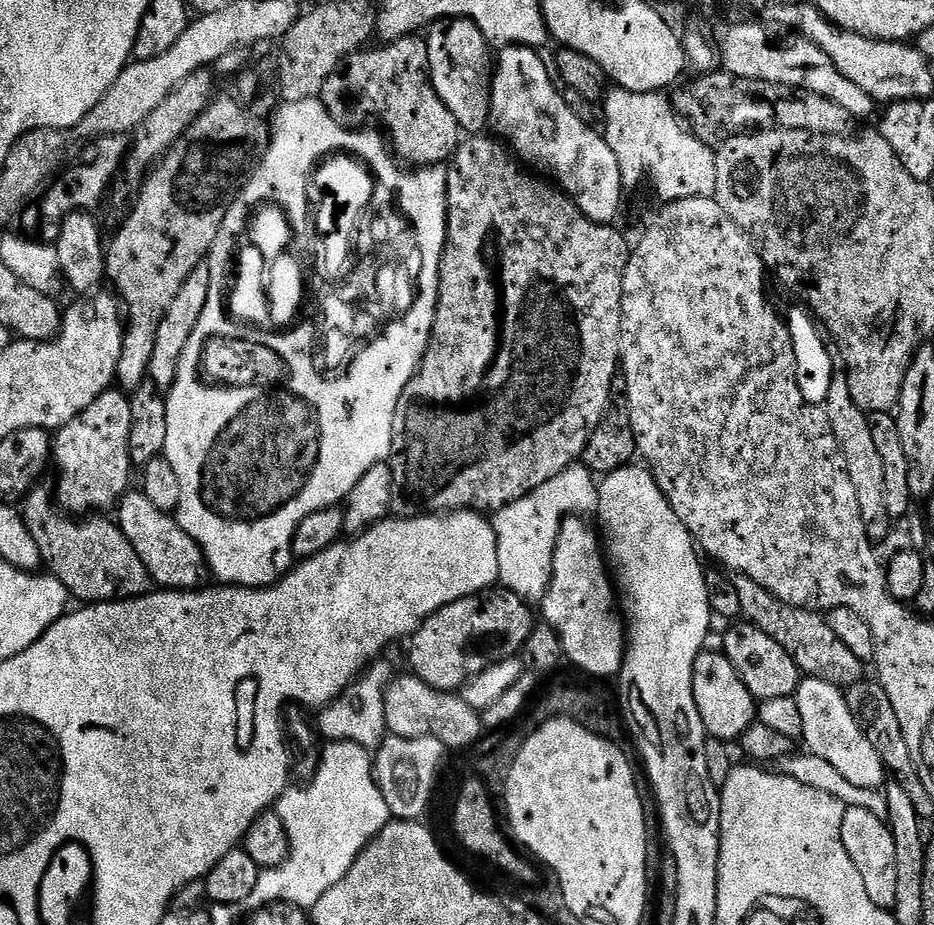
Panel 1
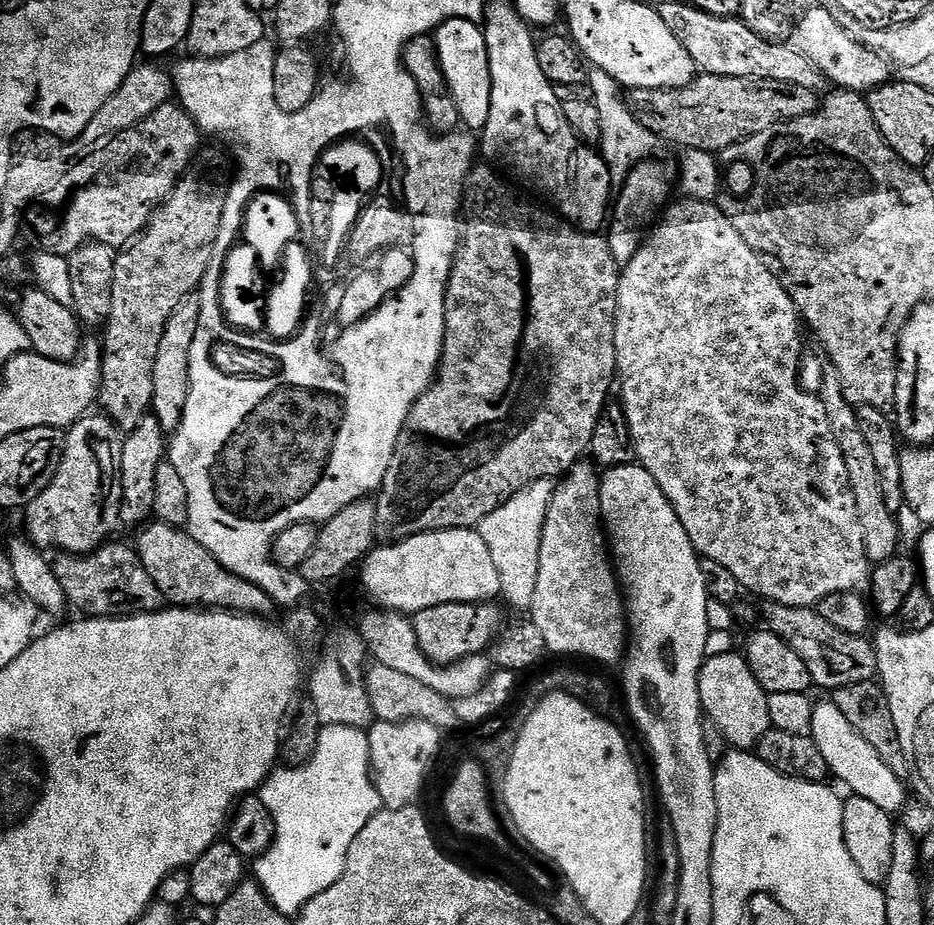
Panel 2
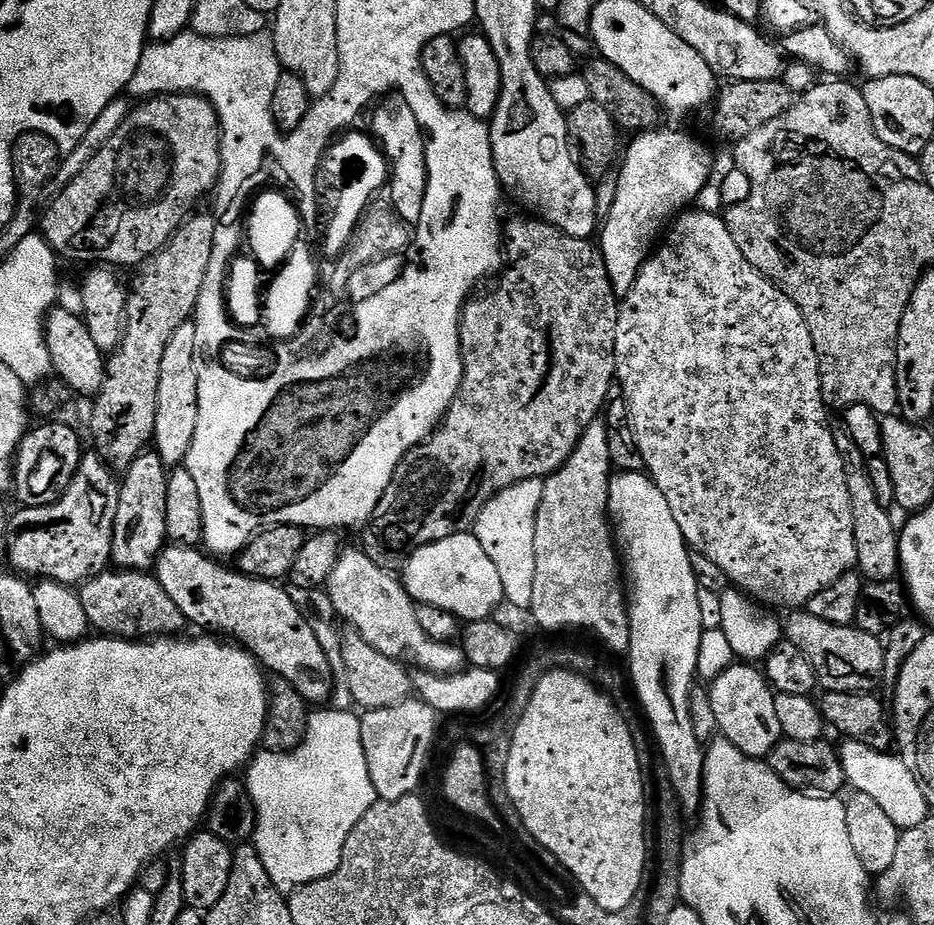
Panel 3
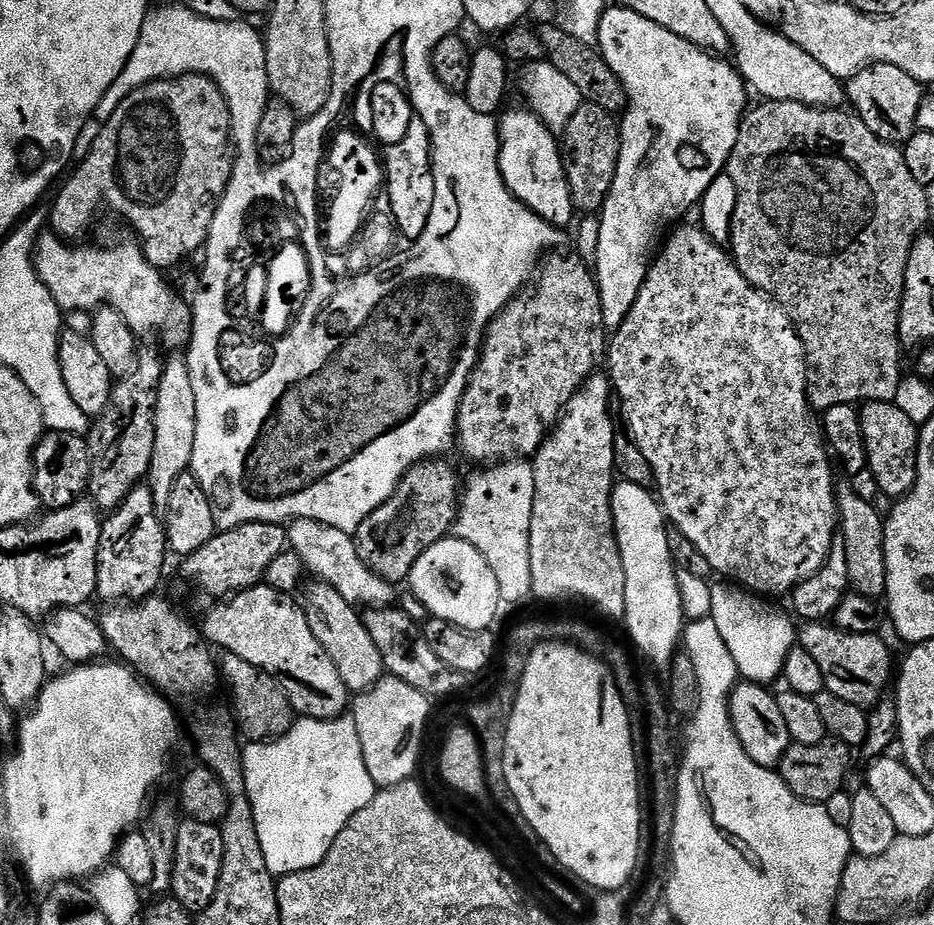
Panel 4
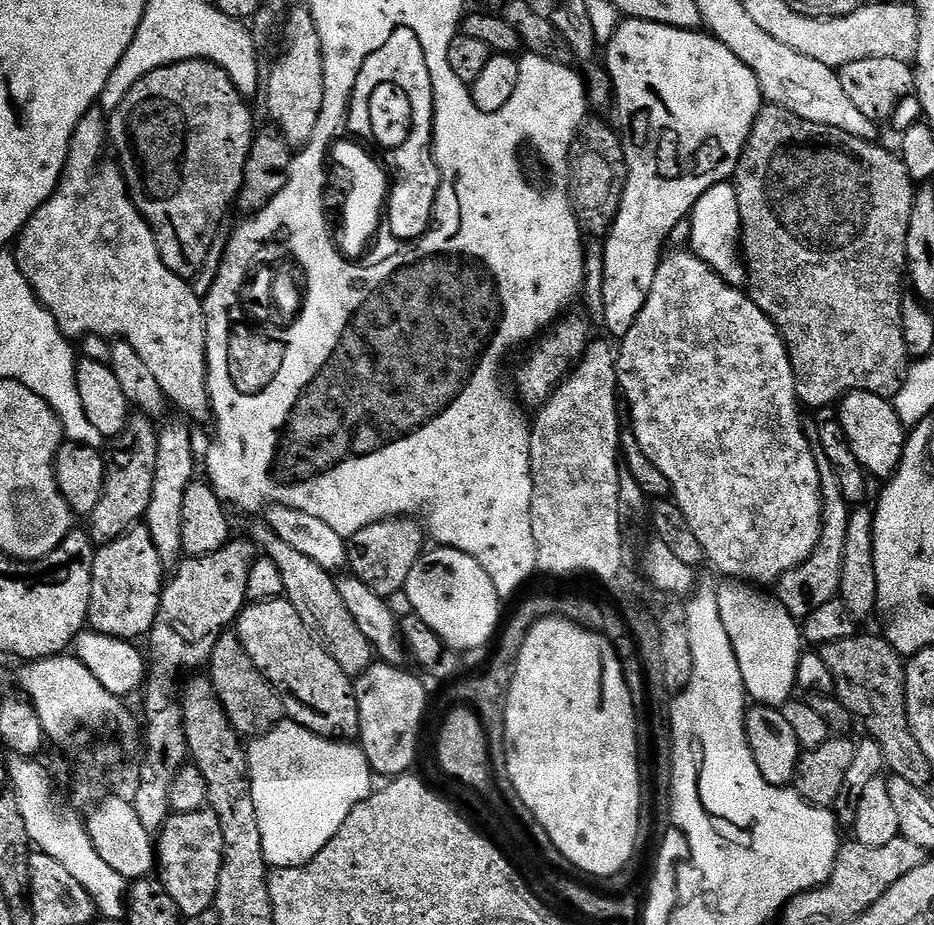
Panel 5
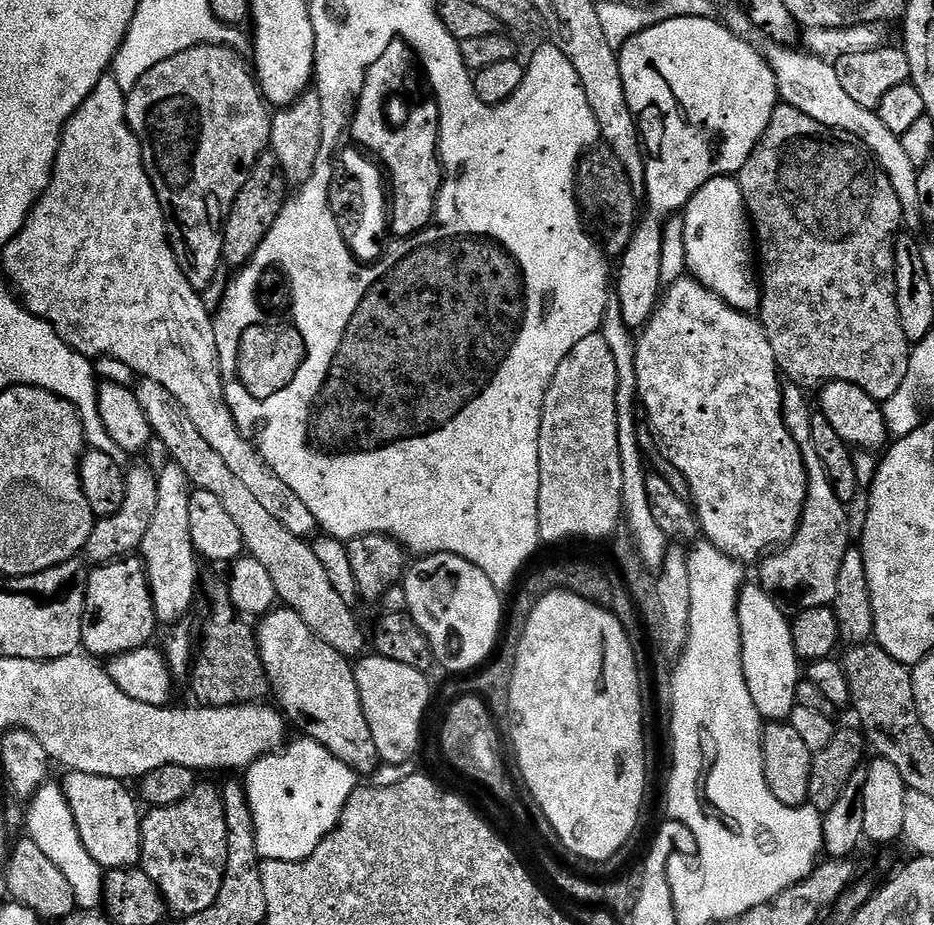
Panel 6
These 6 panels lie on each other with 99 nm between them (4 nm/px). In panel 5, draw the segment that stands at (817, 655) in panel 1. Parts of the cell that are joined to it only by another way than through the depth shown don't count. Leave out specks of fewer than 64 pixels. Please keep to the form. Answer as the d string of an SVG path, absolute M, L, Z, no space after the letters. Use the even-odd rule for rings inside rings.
M857 634L842 642L825 644L822 655L830 674L834 674L835 695L850 709L853 717L864 719L867 734L879 740L889 761L900 760L913 747L908 727L908 689L906 664L887 639Z

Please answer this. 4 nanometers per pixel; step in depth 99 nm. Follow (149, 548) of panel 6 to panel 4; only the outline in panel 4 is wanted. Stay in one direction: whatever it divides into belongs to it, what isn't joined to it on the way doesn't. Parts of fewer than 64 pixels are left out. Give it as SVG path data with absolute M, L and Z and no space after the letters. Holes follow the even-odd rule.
M169 359L165 363L160 388L156 393L158 406L156 407L156 437L150 487L156 493L157 501L164 502L171 497L176 479L191 469L194 438L198 430L198 402L195 401L194 382L187 363L183 359L172 361Z

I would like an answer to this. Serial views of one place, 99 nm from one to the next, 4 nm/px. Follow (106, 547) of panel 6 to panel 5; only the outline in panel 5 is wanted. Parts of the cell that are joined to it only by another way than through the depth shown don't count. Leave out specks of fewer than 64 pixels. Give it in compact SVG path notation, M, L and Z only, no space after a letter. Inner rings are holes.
M136 414L111 441L112 456L107 457L108 474L104 493L87 517L86 531L97 545L109 544L114 538L137 527L147 517L150 498L154 494L154 474L158 466L158 428L149 417Z

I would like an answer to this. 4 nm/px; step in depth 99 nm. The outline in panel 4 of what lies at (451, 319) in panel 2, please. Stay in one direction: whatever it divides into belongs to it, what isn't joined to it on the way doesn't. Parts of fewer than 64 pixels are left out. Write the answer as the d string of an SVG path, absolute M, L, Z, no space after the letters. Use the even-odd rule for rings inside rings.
M579 254L555 256L539 269L534 283L525 287L496 316L486 333L486 343L464 392L458 417L458 448L460 444L470 459L480 463L477 465L535 457L546 437L559 424L572 395L593 376L603 360L605 363L610 332L604 326L603 298L596 273ZM444 458L420 461L413 465L404 479L400 481L396 493L382 507L374 510L374 514L365 518L360 528L355 529L354 539L360 549L361 558L383 580L407 581L412 575L412 567L418 562L418 558L422 554L426 554L426 550L430 550L430 546L445 539L453 531L460 515L461 503L462 480L456 477L455 470L444 461Z

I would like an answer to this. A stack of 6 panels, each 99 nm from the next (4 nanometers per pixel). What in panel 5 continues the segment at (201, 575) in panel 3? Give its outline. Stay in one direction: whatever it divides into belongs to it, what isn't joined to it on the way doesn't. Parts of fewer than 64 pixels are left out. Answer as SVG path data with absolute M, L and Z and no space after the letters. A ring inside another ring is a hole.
M288 598L257 600L249 603L240 613L238 635L246 654L258 666L258 670L284 697L287 719L294 720L310 731L325 736L327 740L351 741L360 734L360 711L356 701L353 677L338 666L338 662L318 639L303 612Z

